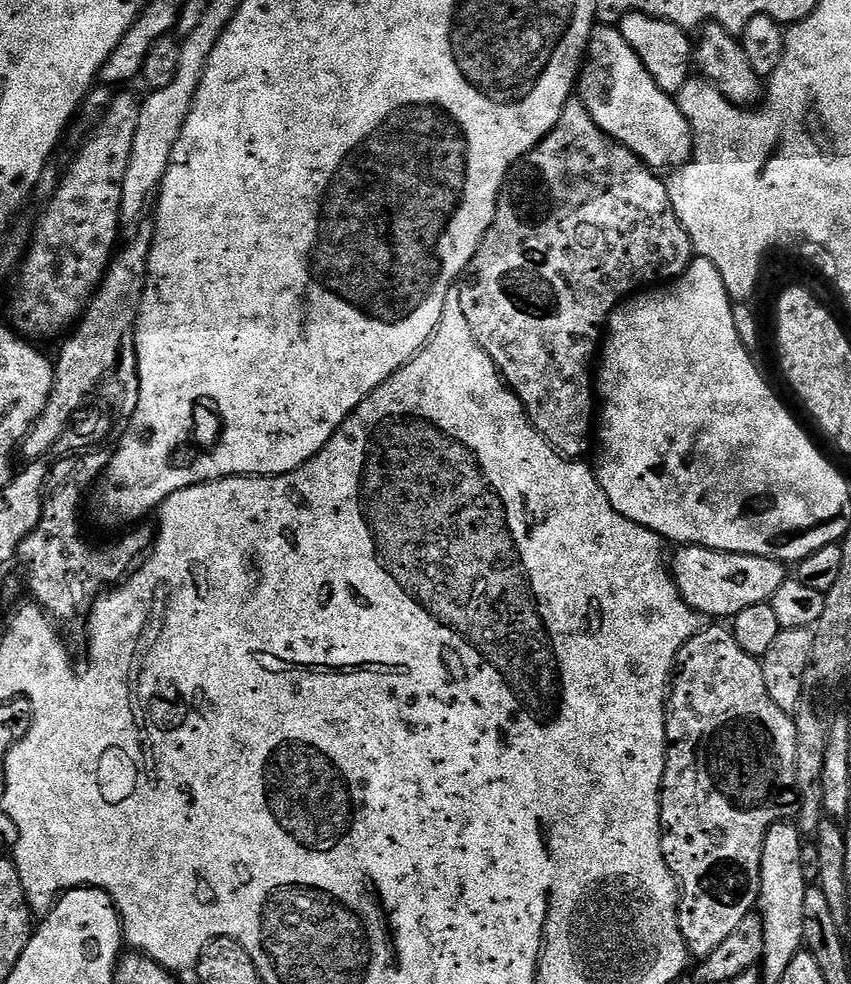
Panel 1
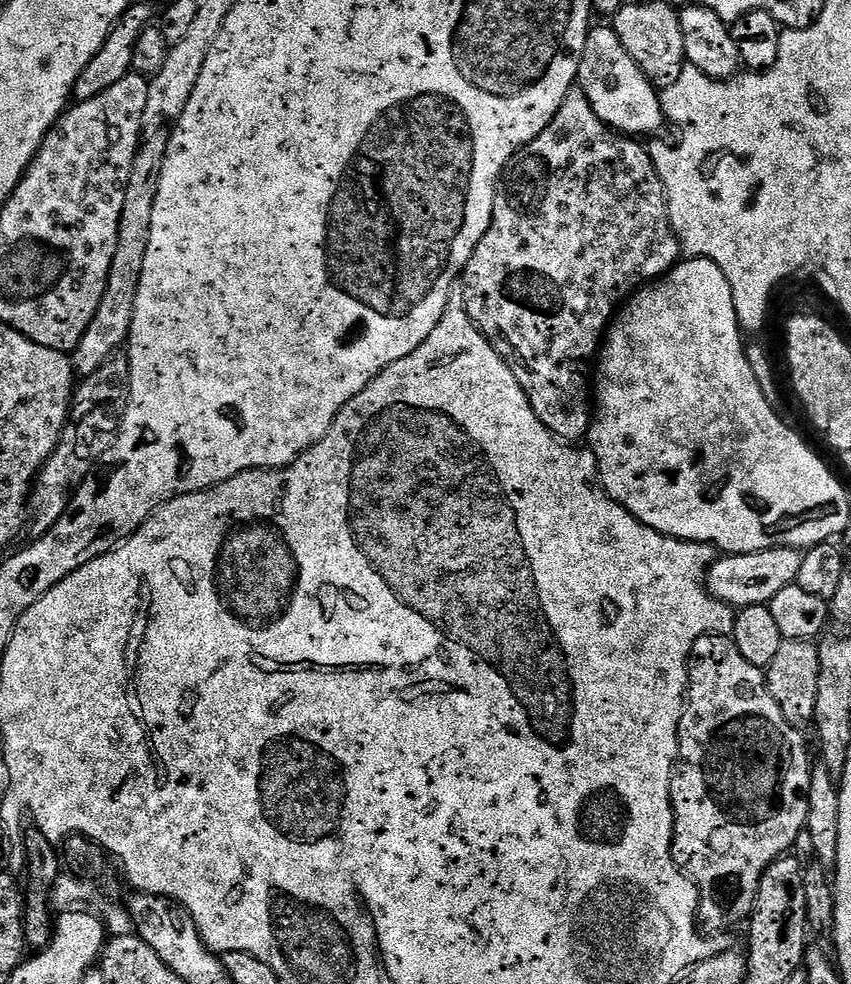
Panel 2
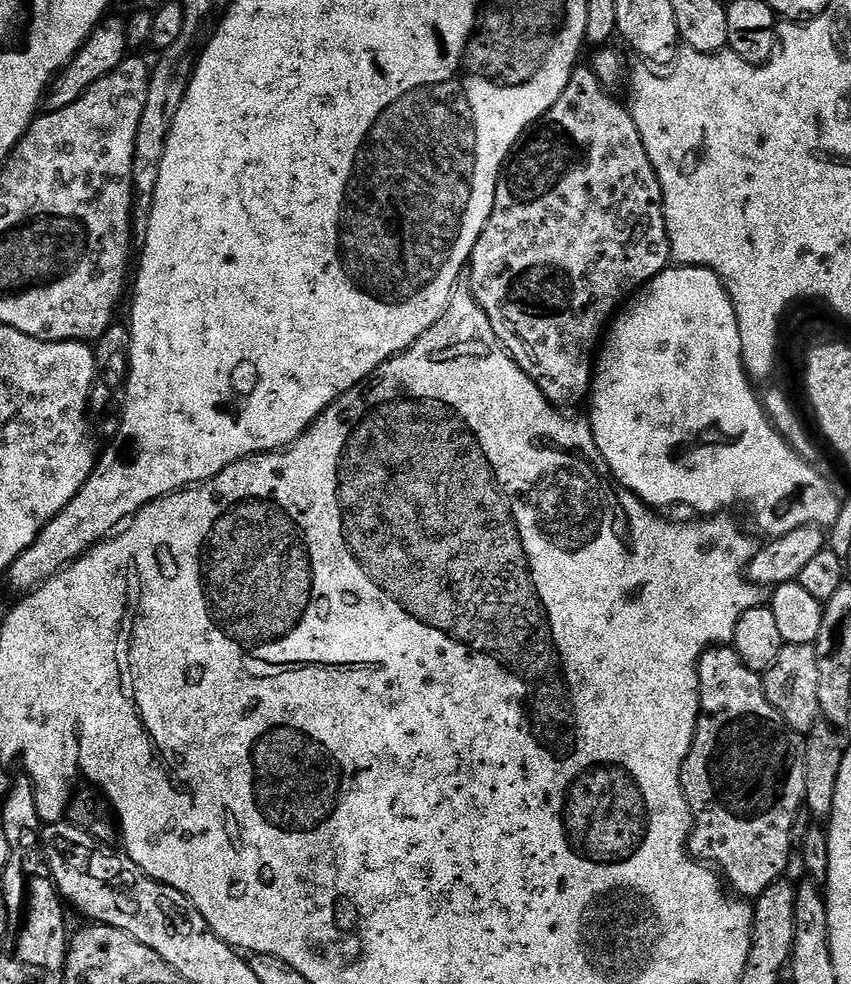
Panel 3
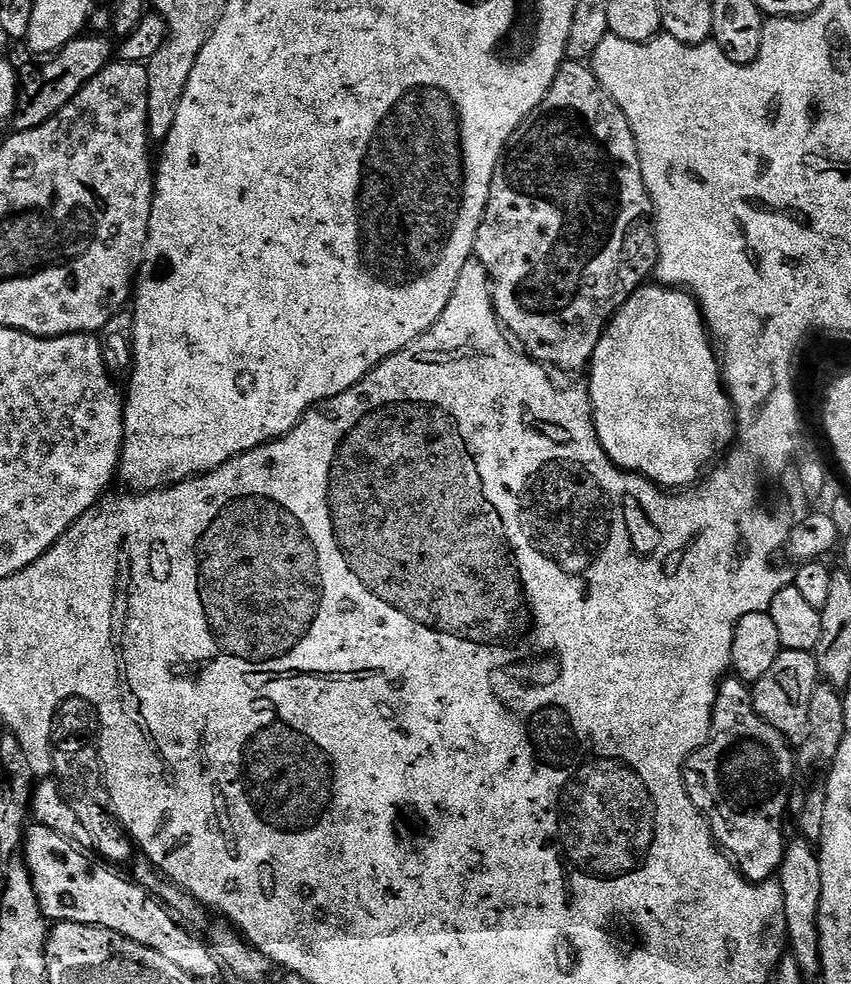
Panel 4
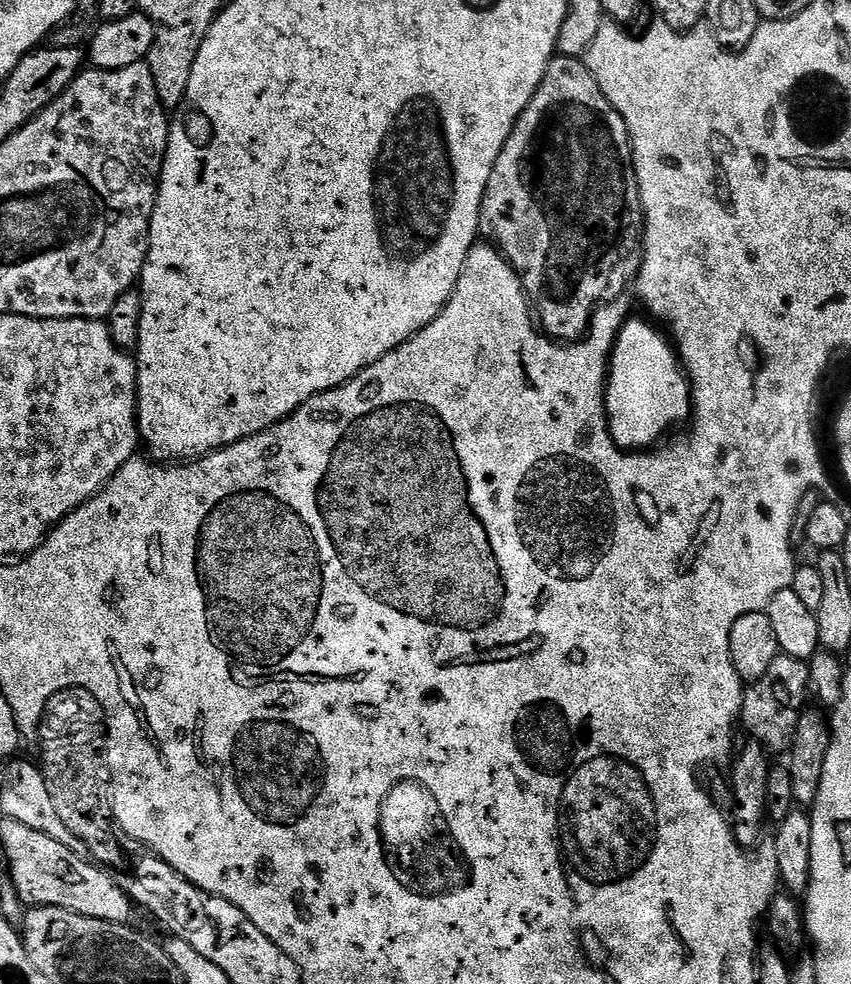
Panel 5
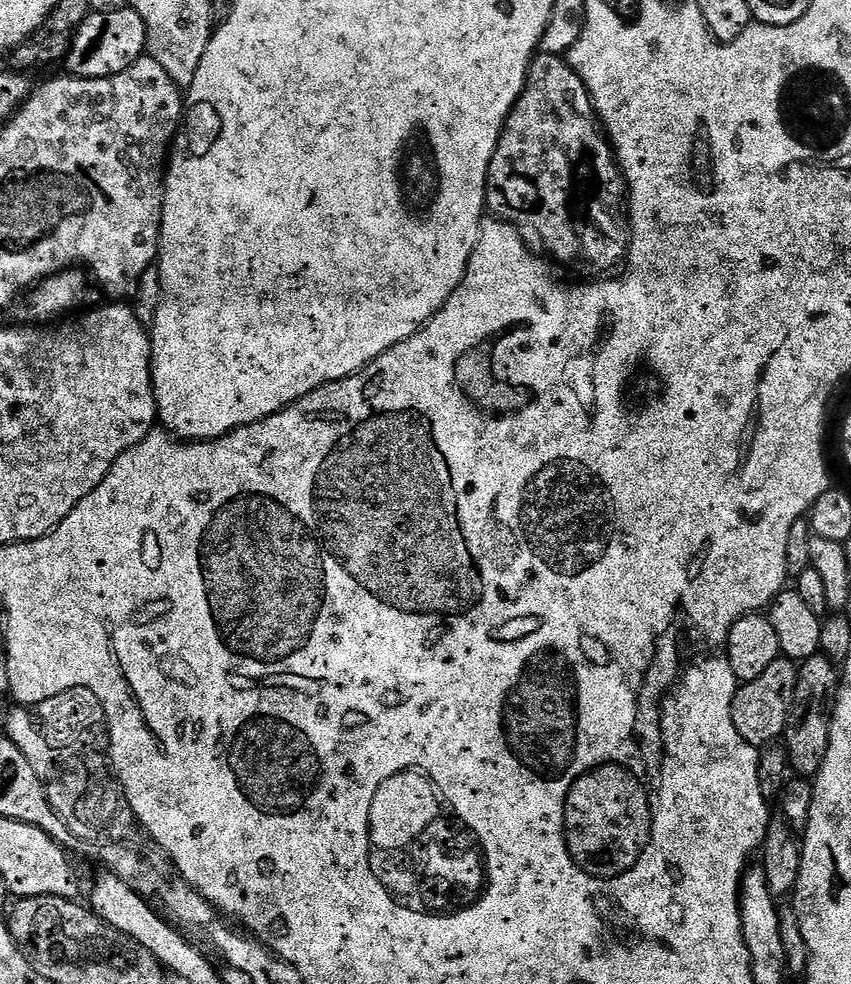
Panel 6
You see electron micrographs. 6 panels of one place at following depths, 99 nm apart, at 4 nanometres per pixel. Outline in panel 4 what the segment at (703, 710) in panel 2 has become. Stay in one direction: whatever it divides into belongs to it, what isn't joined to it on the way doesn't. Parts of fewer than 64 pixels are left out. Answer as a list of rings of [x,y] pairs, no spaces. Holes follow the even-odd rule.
[[[739,678],[721,680],[712,711],[712,734],[684,764],[684,789],[690,802],[694,802],[712,827],[712,839],[735,861],[740,875],[754,884],[773,879],[780,871],[786,843],[784,820],[788,816],[788,793],[792,775],[797,772],[793,745],[756,713],[751,687]]]

